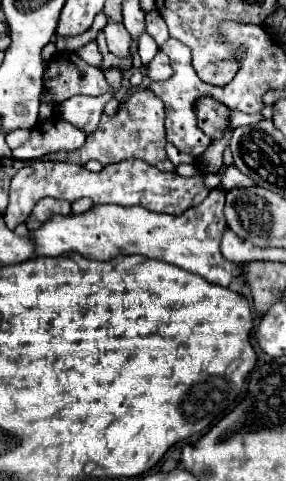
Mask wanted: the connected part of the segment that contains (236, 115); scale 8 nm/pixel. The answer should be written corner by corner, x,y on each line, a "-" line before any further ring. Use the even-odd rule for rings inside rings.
232,111
232,127
240,127
240,125
254,125
258,121
262,121
262,113
254,113
254,115
246,115
240,111

